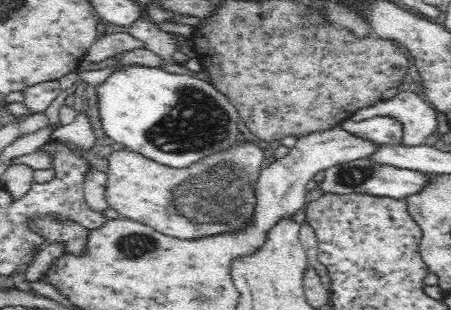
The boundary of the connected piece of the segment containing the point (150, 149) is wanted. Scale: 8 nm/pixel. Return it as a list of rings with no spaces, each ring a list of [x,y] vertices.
[[[139,65],[117,69],[109,75],[105,83],[97,85],[97,97],[101,125],[109,138],[135,153],[141,153],[143,157],[169,167],[189,166],[193,161],[225,151],[235,143],[239,135],[237,129],[239,114],[229,99],[217,92],[213,85],[209,85],[207,79],[205,81],[197,79],[195,75],[185,70],[168,72],[160,68]]]

